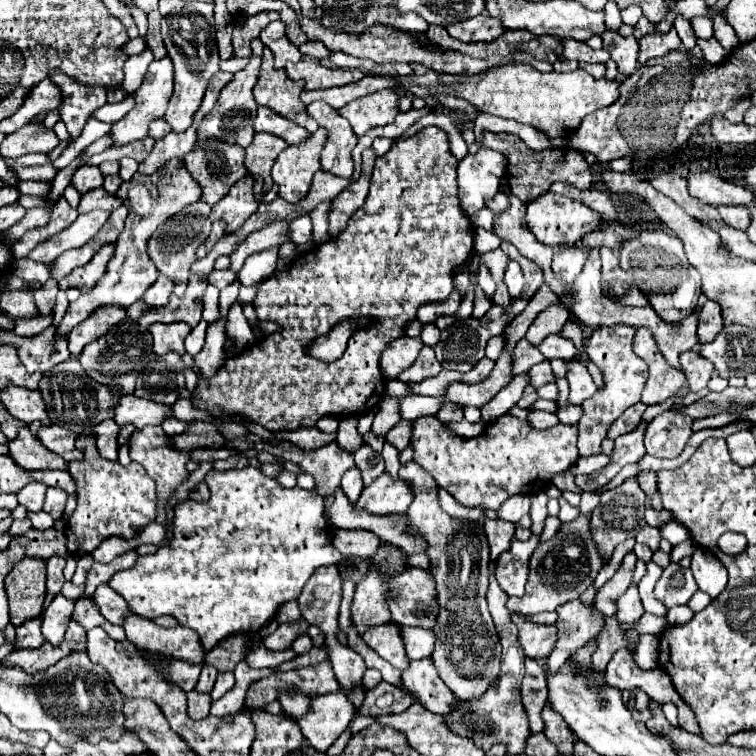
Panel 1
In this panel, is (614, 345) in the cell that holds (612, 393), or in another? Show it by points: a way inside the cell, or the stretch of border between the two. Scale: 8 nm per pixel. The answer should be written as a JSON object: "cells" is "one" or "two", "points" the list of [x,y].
{"cells":"one","points":[[611,369]]}

